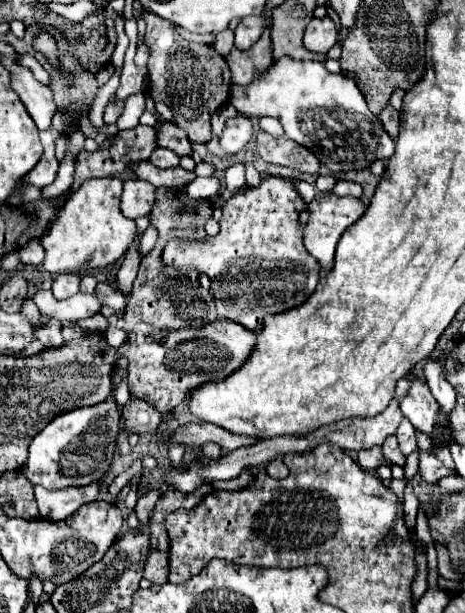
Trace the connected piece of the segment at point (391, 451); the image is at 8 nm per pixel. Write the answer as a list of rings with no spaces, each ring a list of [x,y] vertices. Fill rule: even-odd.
[[[389,437],[389,441],[383,443],[383,453],[385,453],[385,457],[387,457],[391,463],[401,465],[401,467],[405,465],[405,455],[403,455],[401,449],[399,449],[397,437]]]

